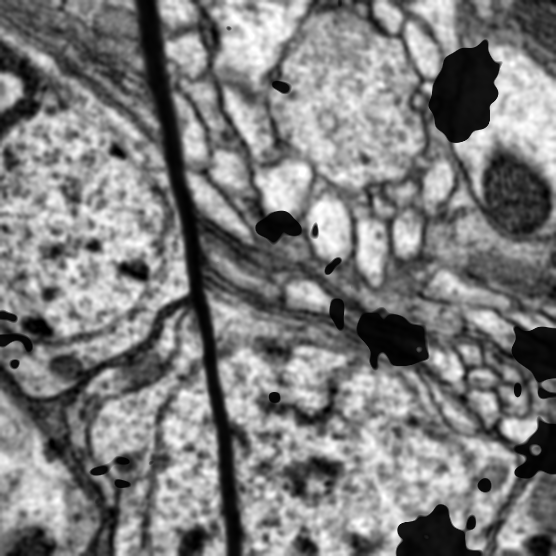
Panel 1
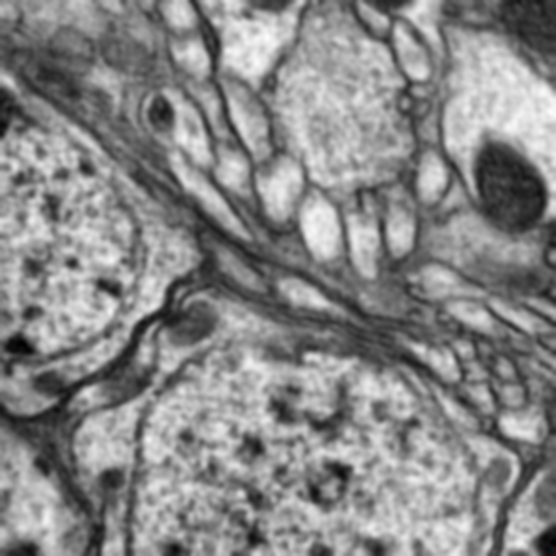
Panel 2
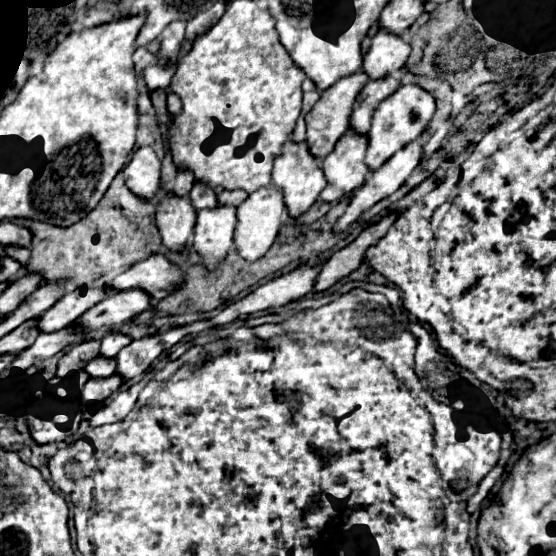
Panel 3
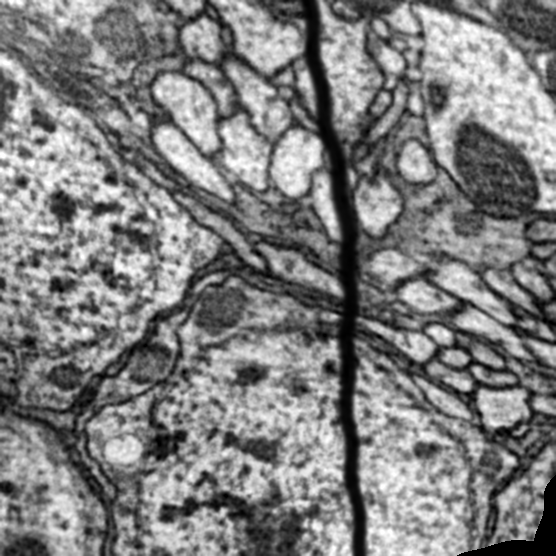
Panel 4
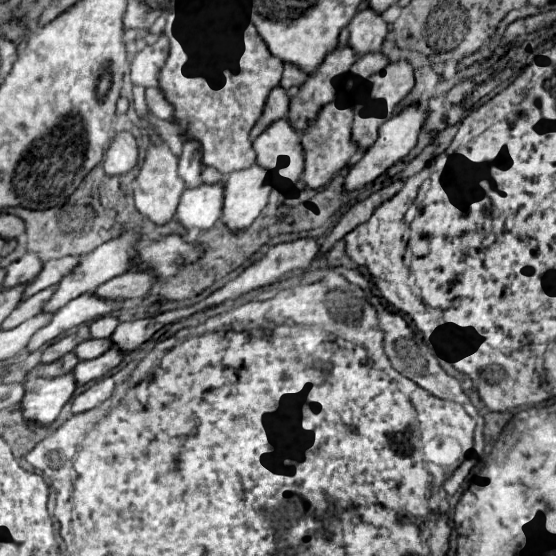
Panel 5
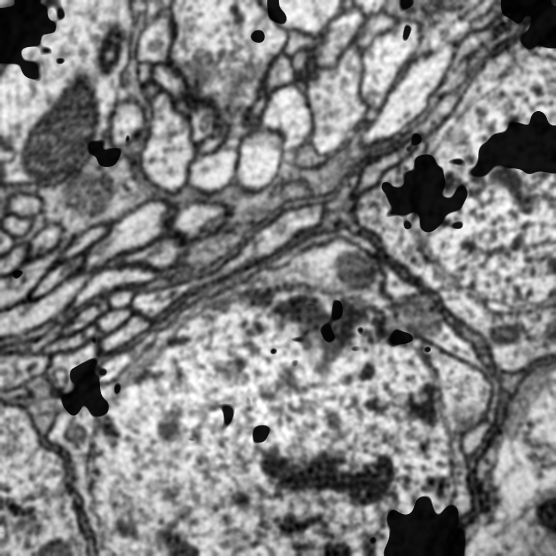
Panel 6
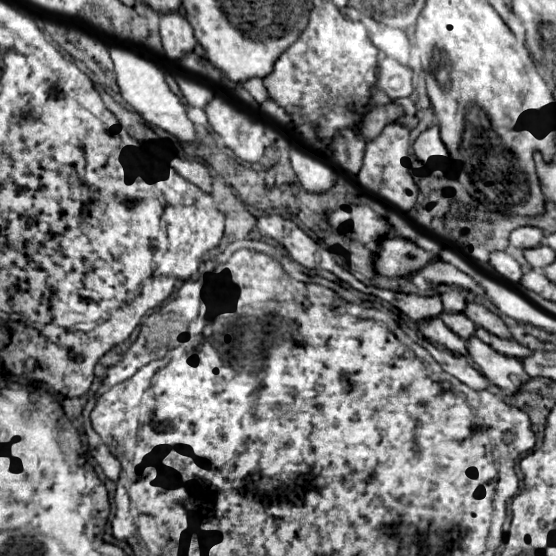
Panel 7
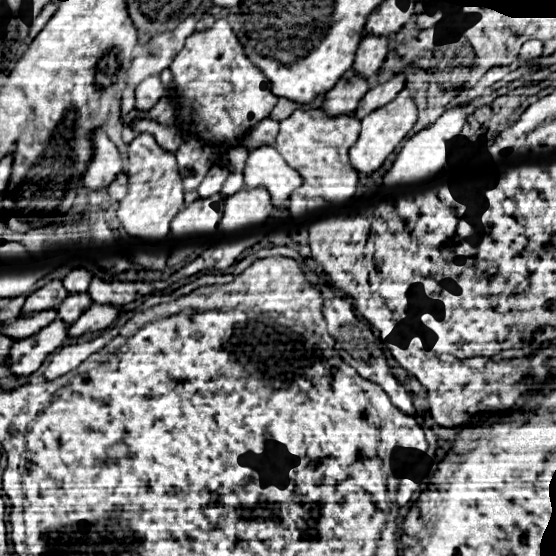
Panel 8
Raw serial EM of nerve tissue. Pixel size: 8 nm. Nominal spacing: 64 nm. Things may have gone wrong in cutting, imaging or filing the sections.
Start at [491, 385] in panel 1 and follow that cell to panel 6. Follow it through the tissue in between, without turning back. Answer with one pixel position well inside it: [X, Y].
[109, 323]

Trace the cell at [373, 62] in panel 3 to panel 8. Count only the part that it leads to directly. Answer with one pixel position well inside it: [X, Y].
[369, 57]

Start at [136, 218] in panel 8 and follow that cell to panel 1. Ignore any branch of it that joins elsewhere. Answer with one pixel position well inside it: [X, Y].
[407, 232]

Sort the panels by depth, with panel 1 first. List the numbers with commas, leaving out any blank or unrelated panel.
1, 2, 3, 4, 5, 6, 7, 8

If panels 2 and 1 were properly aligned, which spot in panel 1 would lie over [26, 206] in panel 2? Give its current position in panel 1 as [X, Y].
[47, 187]

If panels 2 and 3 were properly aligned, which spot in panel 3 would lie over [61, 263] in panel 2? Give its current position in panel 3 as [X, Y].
[513, 270]

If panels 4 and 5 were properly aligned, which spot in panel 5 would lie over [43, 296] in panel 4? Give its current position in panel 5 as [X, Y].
[518, 297]

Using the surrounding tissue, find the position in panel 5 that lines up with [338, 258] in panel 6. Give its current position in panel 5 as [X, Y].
[324, 289]

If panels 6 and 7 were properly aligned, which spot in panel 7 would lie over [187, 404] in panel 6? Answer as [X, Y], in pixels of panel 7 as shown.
[394, 416]

